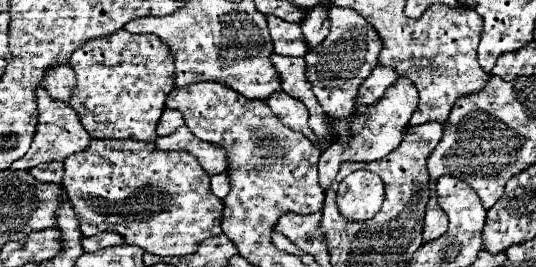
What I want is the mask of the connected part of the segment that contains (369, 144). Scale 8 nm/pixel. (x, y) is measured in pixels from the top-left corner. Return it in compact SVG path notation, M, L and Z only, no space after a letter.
M406 78L396 80L396 84L392 88L388 88L388 92L384 92L384 96L376 104L370 104L370 106L358 104L356 114L350 120L350 140L344 144L342 142L332 144L320 156L318 171L321 187L327 190L332 186L332 182L344 162L372 162L372 160L376 160L376 158L380 160L386 154L390 154L392 150L396 150L402 142L402 132L416 108L418 108L418 92L416 92L414 84Z

